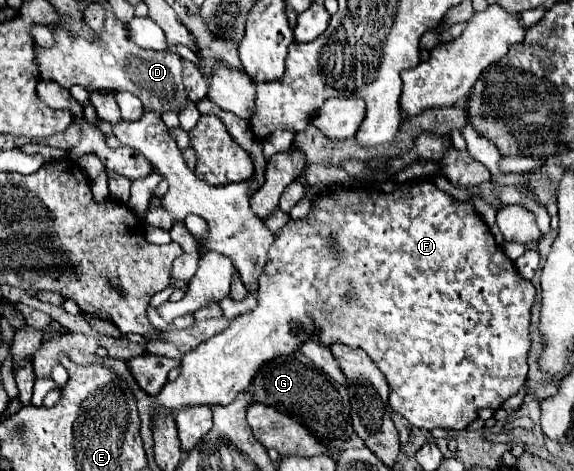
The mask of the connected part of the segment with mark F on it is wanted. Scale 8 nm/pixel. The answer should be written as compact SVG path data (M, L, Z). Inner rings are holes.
M419 180L413 186L395 190L395 192L379 192L379 190L343 190L341 194L325 194L317 196L313 200L313 210L305 220L299 222L287 222L281 232L275 234L275 244L269 250L269 262L265 266L265 272L259 278L259 304L253 312L247 312L243 316L237 316L231 320L231 326L223 330L221 334L209 338L195 350L189 350L181 360L181 374L175 382L167 382L159 396L155 396L153 402L153 418L159 410L167 410L175 414L183 406L215 406L215 404L229 404L235 400L247 386L251 384L253 374L259 370L259 366L271 358L293 354L313 332L321 334L323 344L343 342L349 346L363 348L369 358L377 364L377 368L383 372L389 384L389 406L411 426L417 428L449 428L449 430L465 430L475 418L477 410L481 408L499 408L507 398L515 396L519 388L525 384L527 378L527 352L529 352L529 310L535 298L535 286L529 280L523 280L513 262L503 254L503 250L497 246L495 238L491 236L489 228L481 220L481 216L475 214L475 210L469 204L453 202L449 194L435 188L429 180Z

